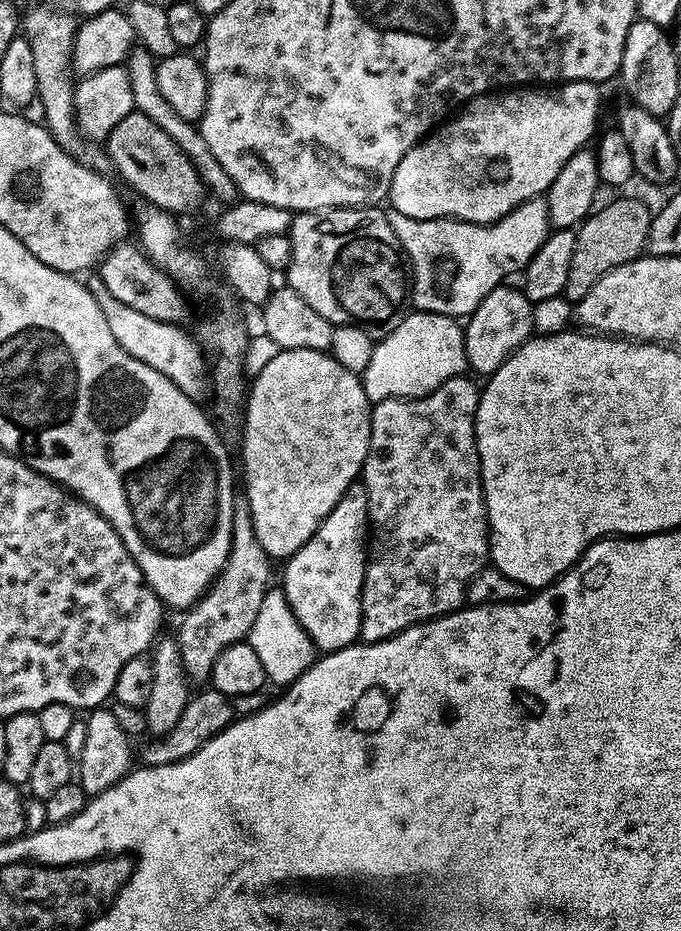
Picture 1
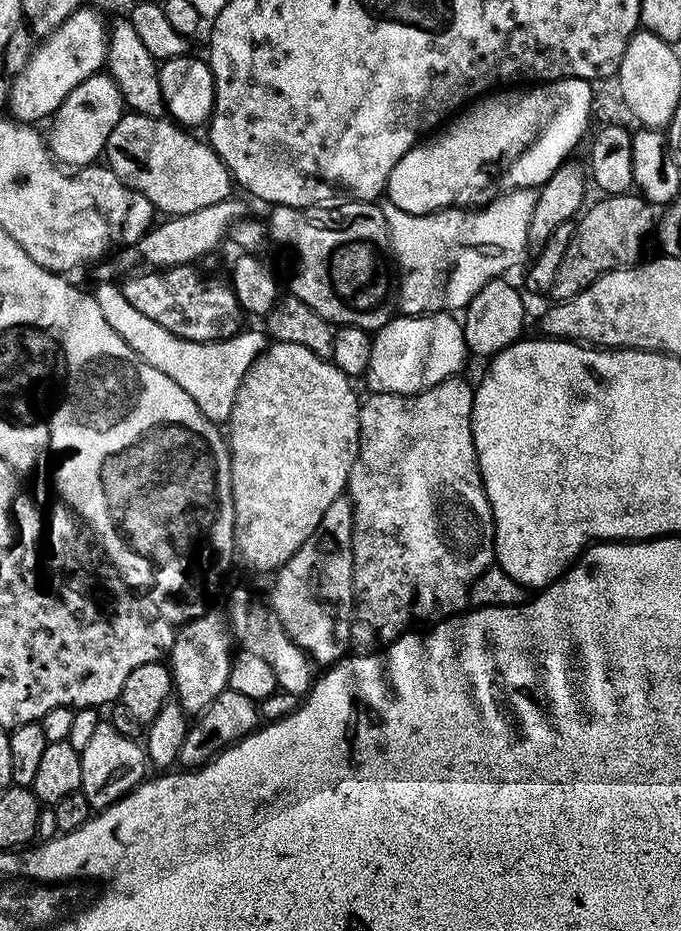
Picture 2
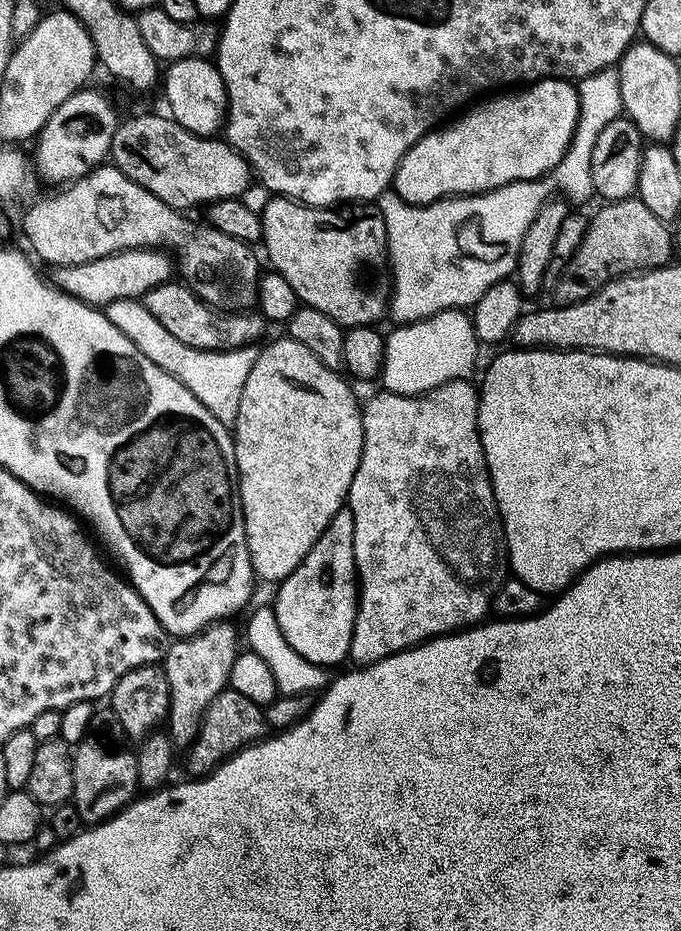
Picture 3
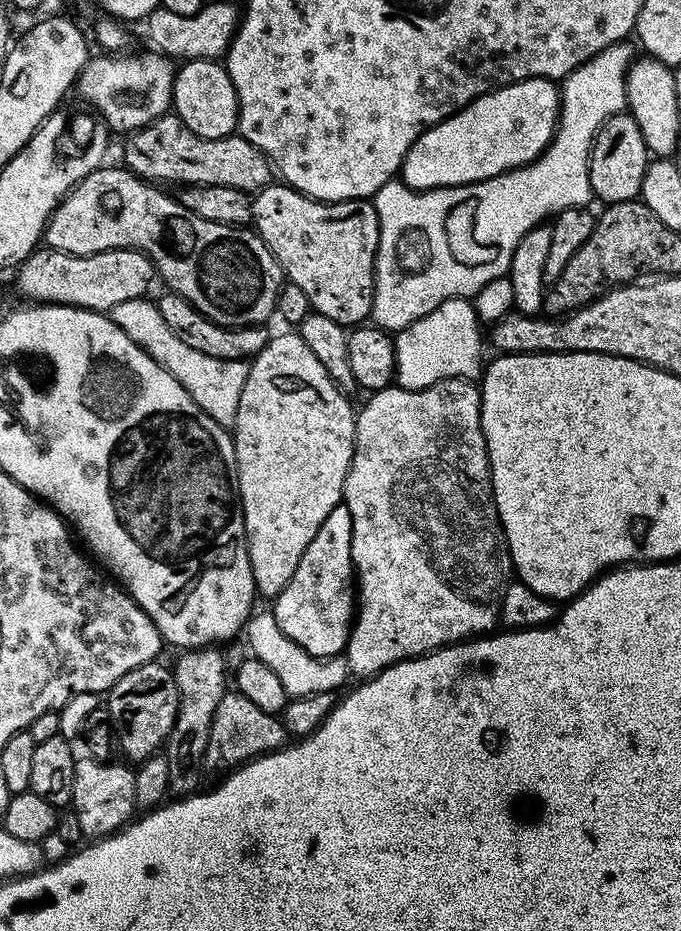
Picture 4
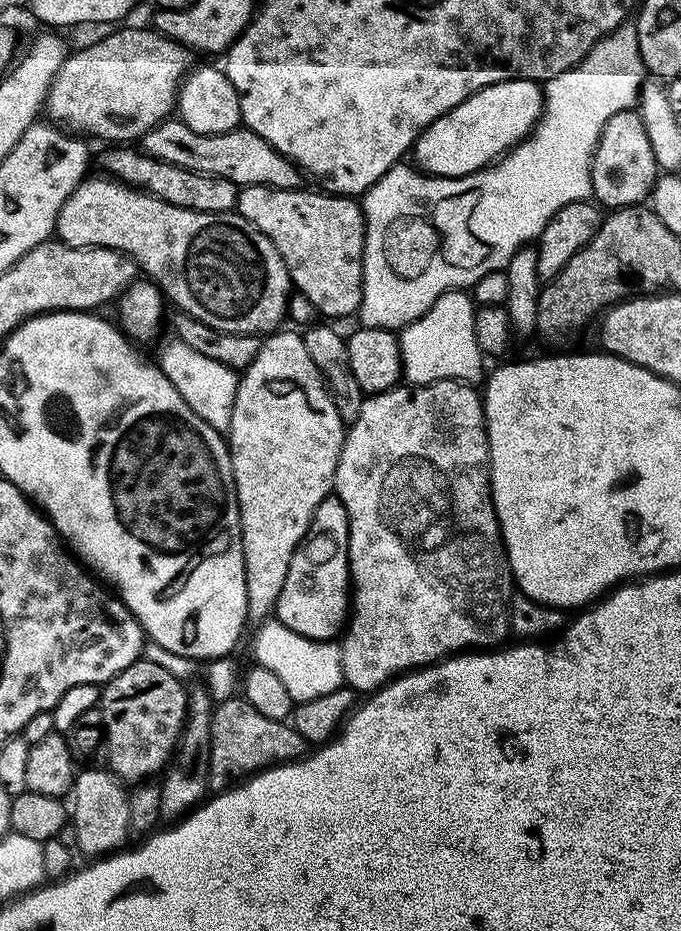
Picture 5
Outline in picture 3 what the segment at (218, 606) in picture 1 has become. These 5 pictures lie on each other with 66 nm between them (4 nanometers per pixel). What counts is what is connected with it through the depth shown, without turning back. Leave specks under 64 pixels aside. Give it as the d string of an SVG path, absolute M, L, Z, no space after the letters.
M231 619L217 620L192 636L182 636L169 643L162 667L170 686L166 731L172 739L173 749L187 750L192 747L210 702L218 698L223 688L229 687L230 666L234 666L234 658L242 648L241 637L240 640L236 637L236 628L232 623Z

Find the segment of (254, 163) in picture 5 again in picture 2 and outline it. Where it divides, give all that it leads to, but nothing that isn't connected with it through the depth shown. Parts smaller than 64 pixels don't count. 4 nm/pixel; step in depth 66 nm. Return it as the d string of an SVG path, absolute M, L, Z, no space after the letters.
M129 111L110 130L103 155L107 167L127 186L142 194L165 217L192 214L233 195L234 179L211 143L195 140L181 125L168 118L148 117Z

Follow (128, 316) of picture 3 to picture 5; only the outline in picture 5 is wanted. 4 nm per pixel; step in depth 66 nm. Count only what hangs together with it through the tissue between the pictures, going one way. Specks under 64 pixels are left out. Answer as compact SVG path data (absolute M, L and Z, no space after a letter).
M172 338L160 352L158 367L170 378L174 390L182 394L186 406L206 422L206 426L214 426L222 434L230 430L230 418L234 414L234 398L240 385L237 369L222 366L222 362L214 362L214 358L206 358L198 354L198 350L190 350L186 342Z

